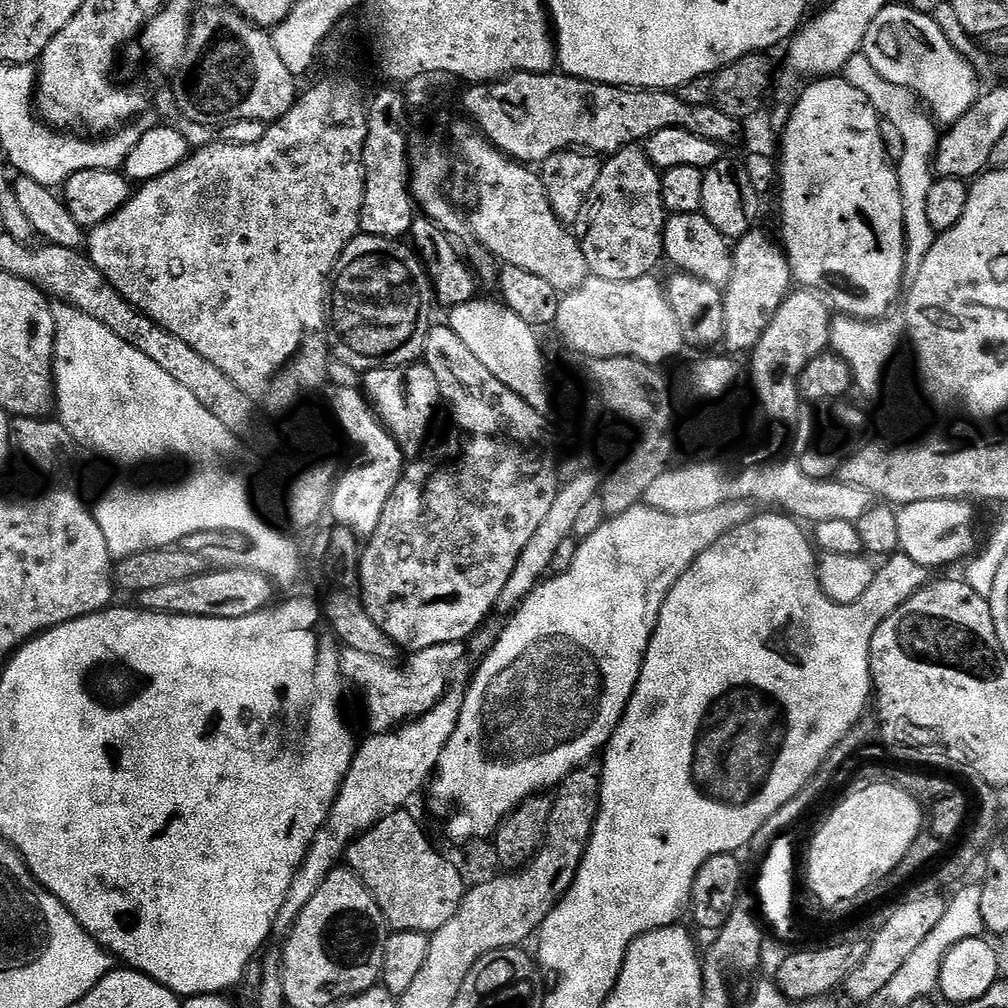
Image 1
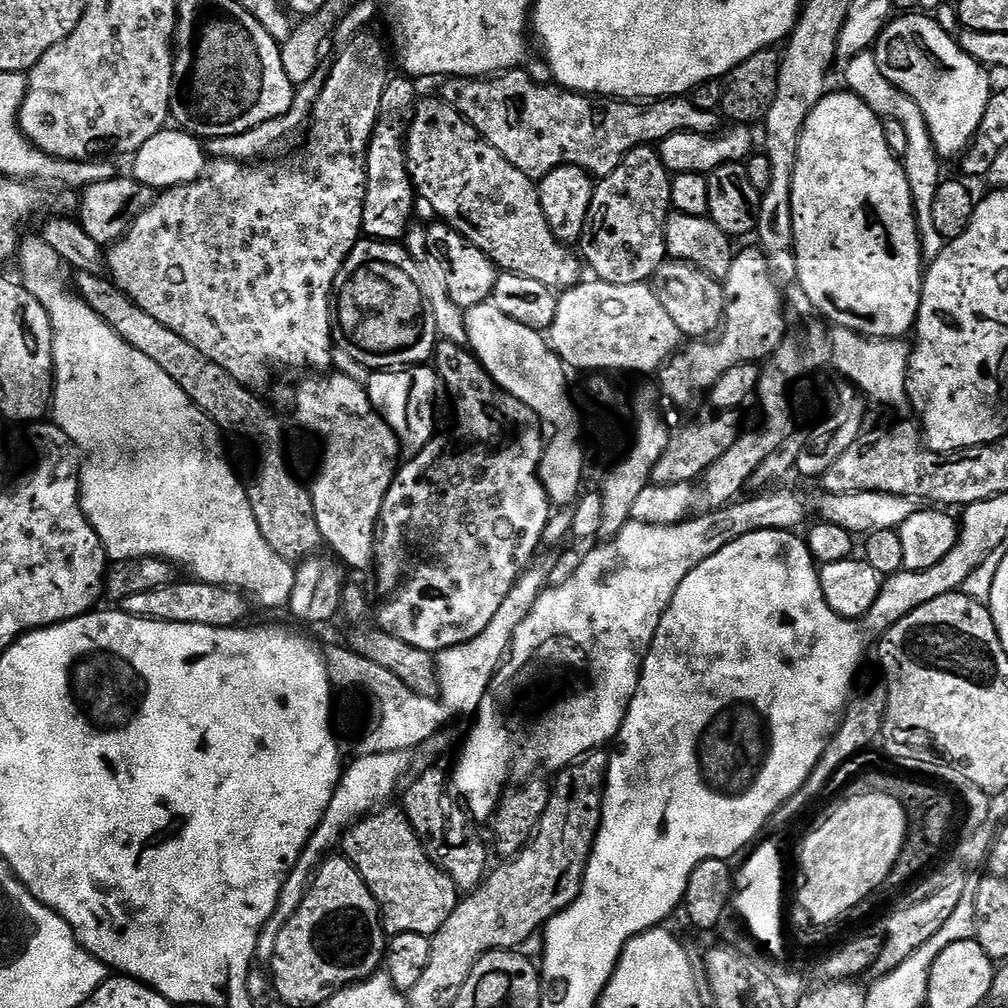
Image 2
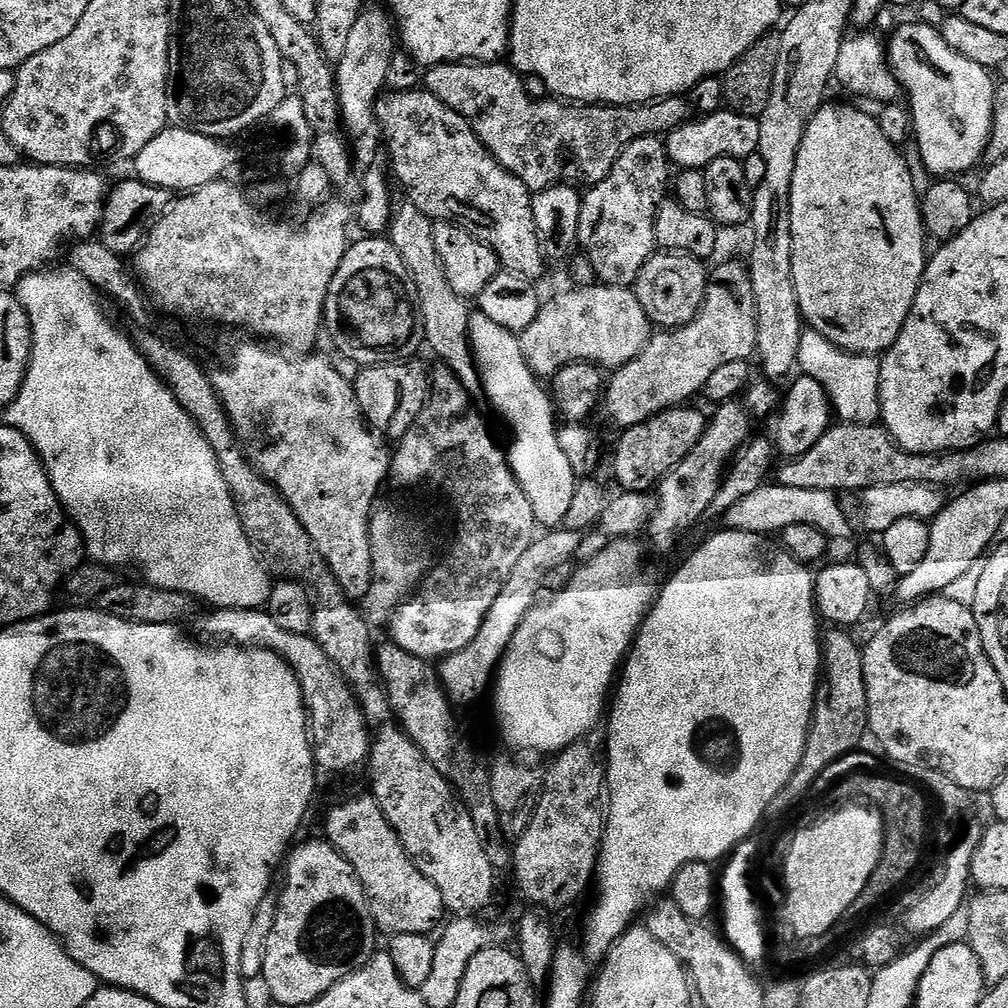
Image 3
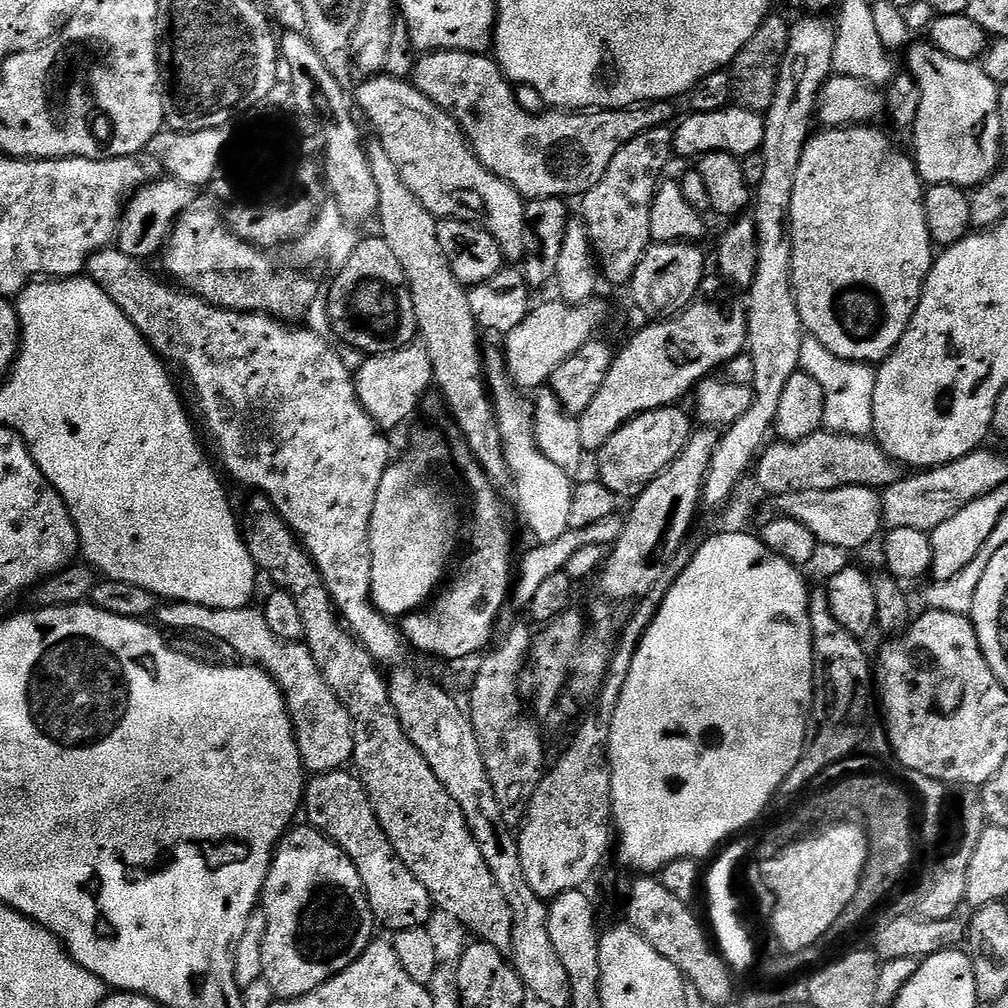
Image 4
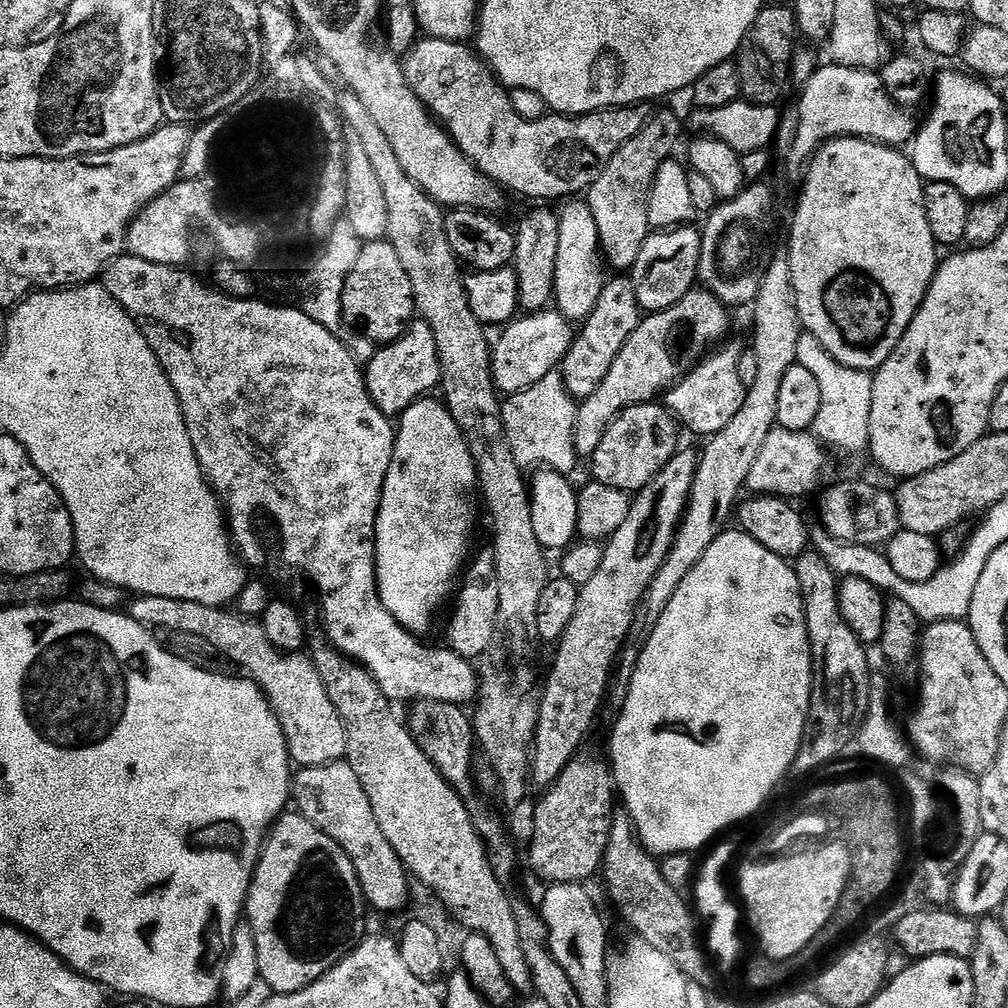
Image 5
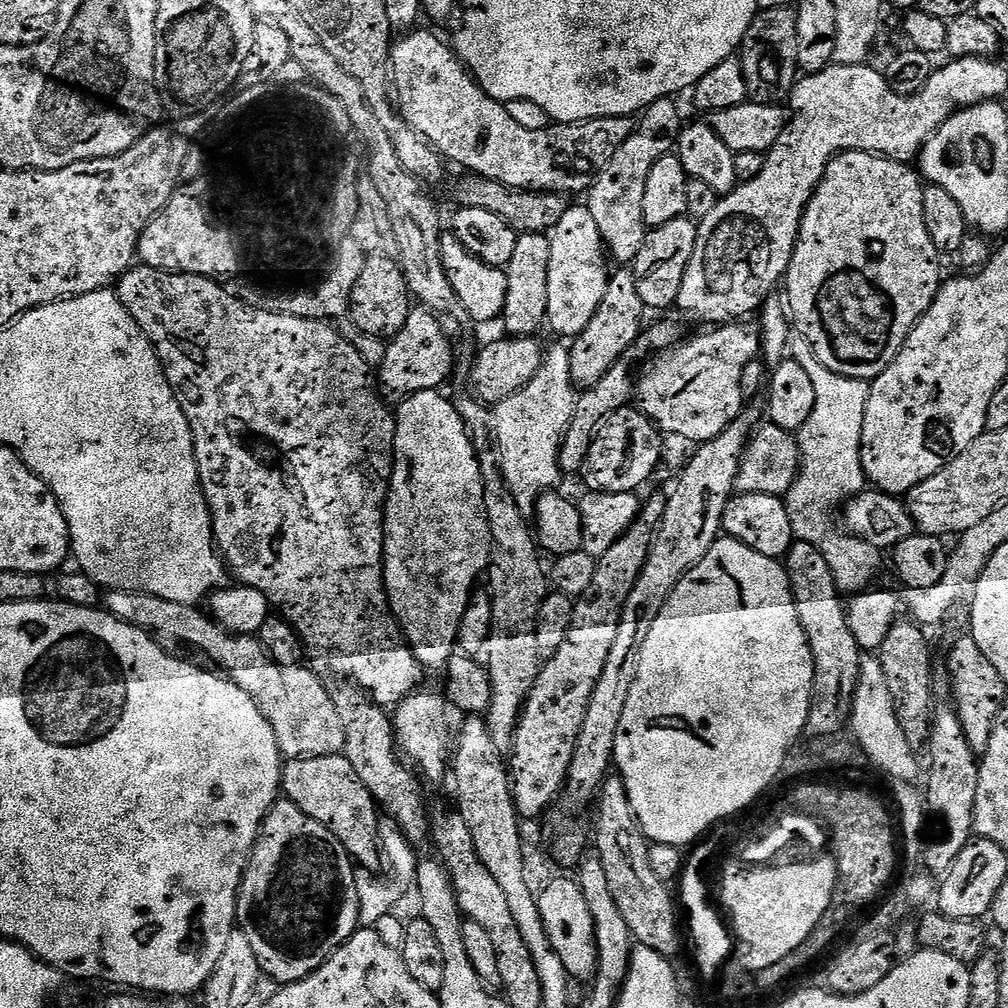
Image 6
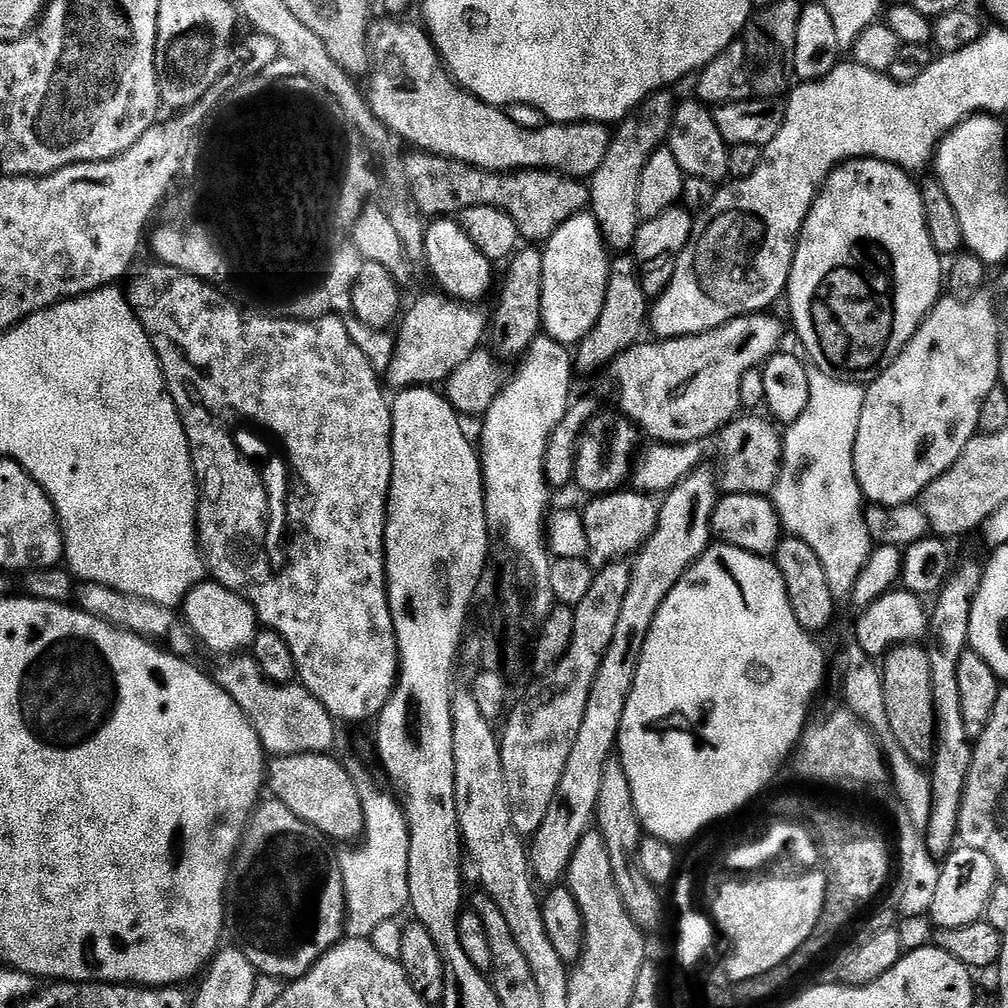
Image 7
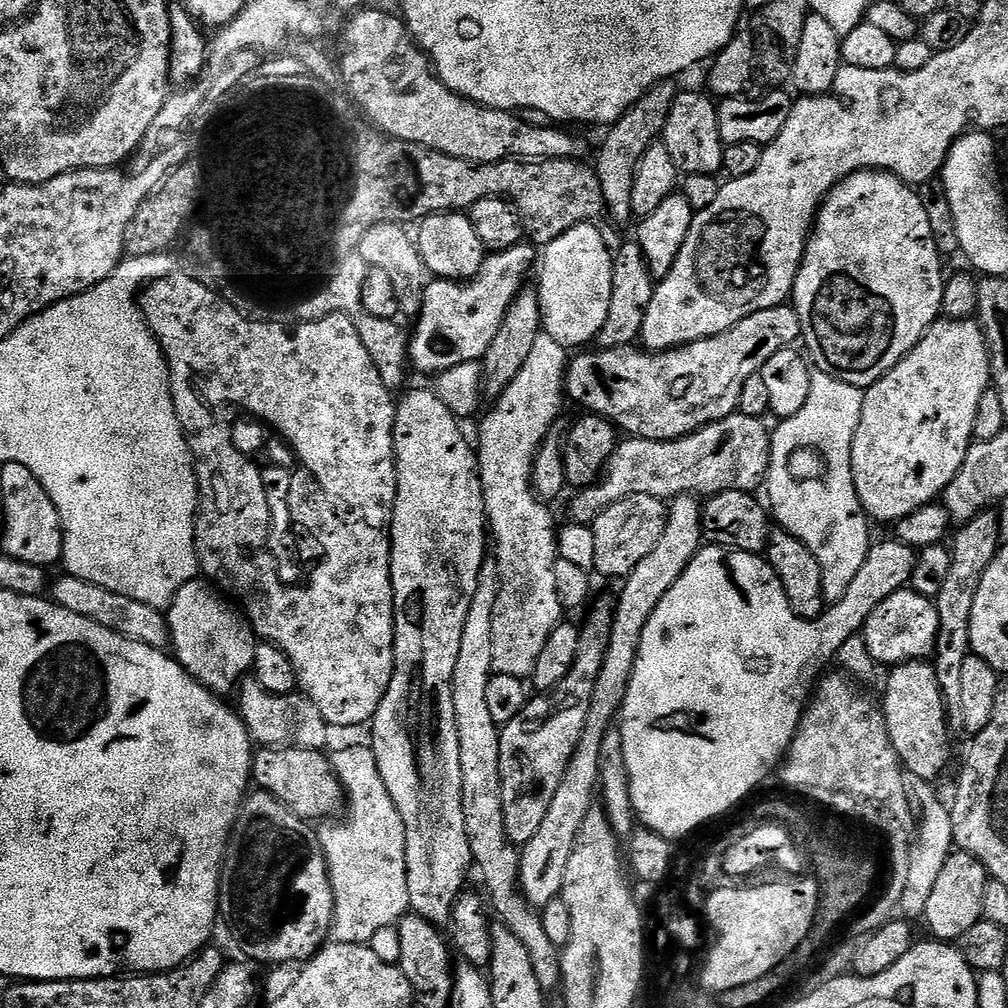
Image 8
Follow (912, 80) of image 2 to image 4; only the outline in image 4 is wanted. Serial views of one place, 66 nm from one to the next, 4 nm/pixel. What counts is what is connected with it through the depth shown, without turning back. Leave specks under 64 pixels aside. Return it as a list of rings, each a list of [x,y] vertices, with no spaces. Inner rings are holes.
[[[931,42],[912,44],[908,48],[907,71],[922,90],[922,106],[918,106],[918,118],[914,125],[916,152],[914,163],[925,185],[957,184],[971,190],[989,180],[992,173],[1001,167],[1000,147],[1000,88],[976,62],[962,62],[942,54]]]

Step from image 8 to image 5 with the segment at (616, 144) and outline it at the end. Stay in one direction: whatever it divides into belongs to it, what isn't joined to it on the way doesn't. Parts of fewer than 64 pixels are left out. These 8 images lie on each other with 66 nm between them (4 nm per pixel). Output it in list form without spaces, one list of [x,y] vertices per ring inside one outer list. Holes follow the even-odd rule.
[[[653,111],[648,117],[646,126],[642,126],[642,130],[638,130],[638,134],[634,134],[634,138],[630,138],[630,142],[626,142],[626,146],[622,146],[622,150],[618,150],[618,154],[614,154],[614,158],[610,158],[610,162],[603,165],[600,169],[600,176],[592,183],[592,187],[588,189],[586,193],[586,201],[590,208],[590,212],[594,214],[594,223],[597,226],[597,232],[600,235],[600,250],[603,255],[603,259],[606,261],[609,269],[617,268],[617,273],[627,273],[638,262],[638,253],[642,251],[642,246],[646,242],[646,238],[650,235],[650,229],[648,226],[648,199],[650,198],[650,190],[654,186],[654,178],[658,174],[658,170],[662,166],[662,162],[673,159],[676,147],[680,144],[680,124],[682,128],[682,120],[679,120],[672,112],[655,112]]]

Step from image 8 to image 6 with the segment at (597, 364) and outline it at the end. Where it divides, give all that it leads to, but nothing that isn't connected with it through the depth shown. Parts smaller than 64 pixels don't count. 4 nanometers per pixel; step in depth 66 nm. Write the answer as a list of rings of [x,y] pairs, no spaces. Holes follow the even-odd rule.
[[[729,322],[713,327],[711,330],[704,330],[701,336],[696,336],[685,339],[683,342],[676,345],[671,351],[665,350],[663,352],[657,352],[651,357],[653,359],[645,366],[644,369],[639,369],[638,379],[634,384],[634,400],[638,405],[641,412],[644,415],[649,416],[652,421],[656,423],[657,428],[660,429],[661,433],[667,434],[669,437],[681,436],[684,440],[693,440],[693,445],[699,446],[707,442],[707,440],[713,440],[718,438],[718,434],[722,434],[722,430],[726,430],[726,426],[730,426],[733,422],[740,417],[741,412],[746,407],[746,397],[742,394],[742,370],[746,370],[747,364],[750,361],[757,359],[761,355],[762,349],[760,346],[760,333],[755,327],[752,328],[748,325],[748,322]]]

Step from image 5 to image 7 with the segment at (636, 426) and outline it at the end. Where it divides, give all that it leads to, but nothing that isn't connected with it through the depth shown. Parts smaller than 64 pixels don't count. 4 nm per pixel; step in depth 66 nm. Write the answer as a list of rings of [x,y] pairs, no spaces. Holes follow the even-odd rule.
[[[601,411],[596,415],[585,426],[583,434],[576,441],[576,461],[572,467],[575,487],[578,486],[582,491],[589,492],[587,495],[592,498],[621,491],[630,472],[630,461],[638,452],[636,436],[638,437],[636,425],[619,411]]]

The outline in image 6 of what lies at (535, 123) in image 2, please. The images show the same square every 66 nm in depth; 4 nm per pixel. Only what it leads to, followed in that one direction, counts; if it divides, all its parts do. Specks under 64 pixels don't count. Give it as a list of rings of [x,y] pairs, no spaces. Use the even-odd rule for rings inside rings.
[[[420,31],[401,35],[404,37],[397,39],[388,53],[394,107],[445,161],[461,164],[473,176],[490,178],[511,188],[527,188],[529,192],[583,193],[592,187],[596,173],[614,150],[632,133],[633,121],[626,116],[573,124],[552,122],[538,129],[518,126],[505,105],[490,98],[461,64],[451,43],[443,44],[434,33]]]

